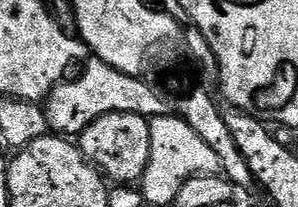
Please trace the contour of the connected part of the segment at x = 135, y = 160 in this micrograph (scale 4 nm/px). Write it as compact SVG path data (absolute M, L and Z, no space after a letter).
M109 113L97 117L78 136L77 146L89 162L95 164L112 184L135 185L149 165L150 122L137 113Z

